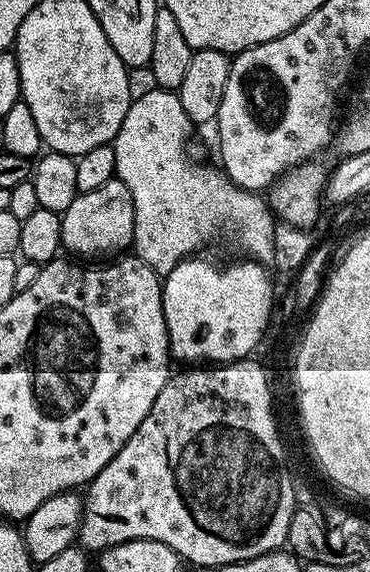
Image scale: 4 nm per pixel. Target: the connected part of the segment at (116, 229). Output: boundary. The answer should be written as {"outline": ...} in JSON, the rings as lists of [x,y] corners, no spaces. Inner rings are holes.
{"outline":[[[118,178],[105,182],[105,186],[97,186],[97,190],[89,190],[88,192],[80,192],[76,196],[73,206],[69,206],[69,210],[65,210],[61,213],[62,224],[60,226],[60,234],[62,236],[62,247],[71,251],[68,252],[75,258],[87,258],[83,256],[107,256],[103,258],[111,258],[116,254],[123,254],[128,251],[135,243],[135,215],[133,214],[133,194],[129,194],[129,186],[125,186],[125,182],[121,182]]]}

